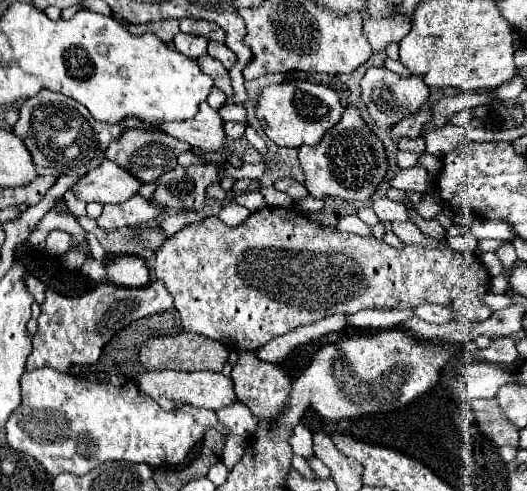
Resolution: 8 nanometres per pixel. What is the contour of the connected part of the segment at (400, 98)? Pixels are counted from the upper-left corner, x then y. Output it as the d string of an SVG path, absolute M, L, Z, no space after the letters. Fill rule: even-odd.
M371 67L371 69L367 69L365 77L361 79L361 103L365 105L369 117L375 121L375 125L379 125L379 127L393 127L399 121L415 115L419 111L419 107L427 101L427 97L429 97L429 87L417 75L405 79L405 77L399 77L397 73L391 73L389 69Z

